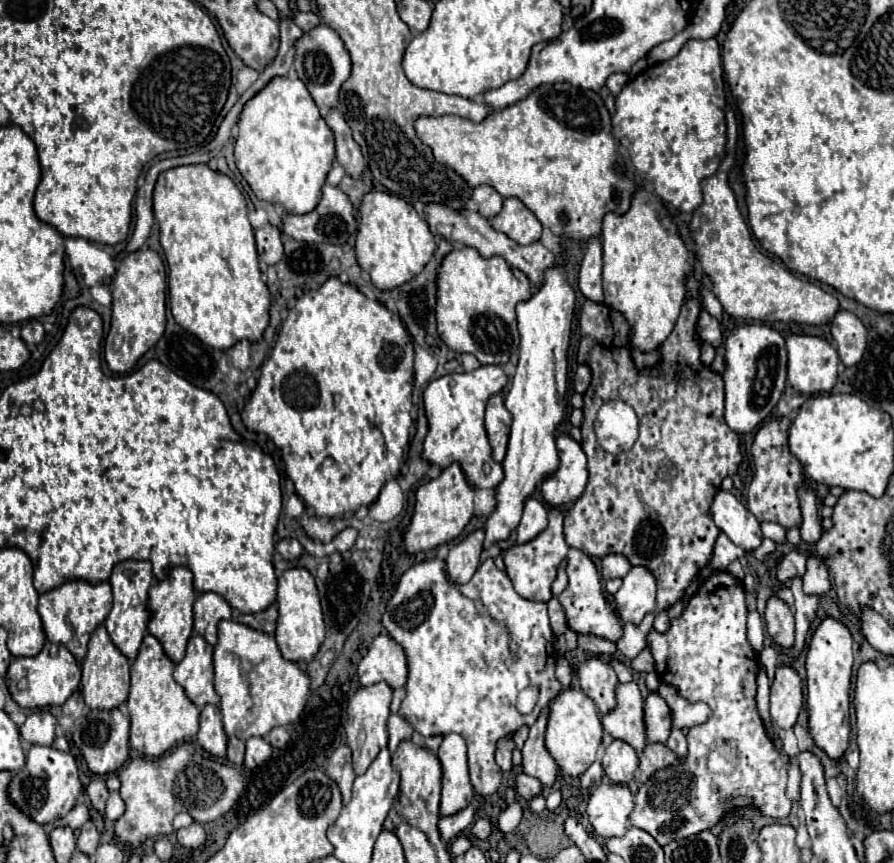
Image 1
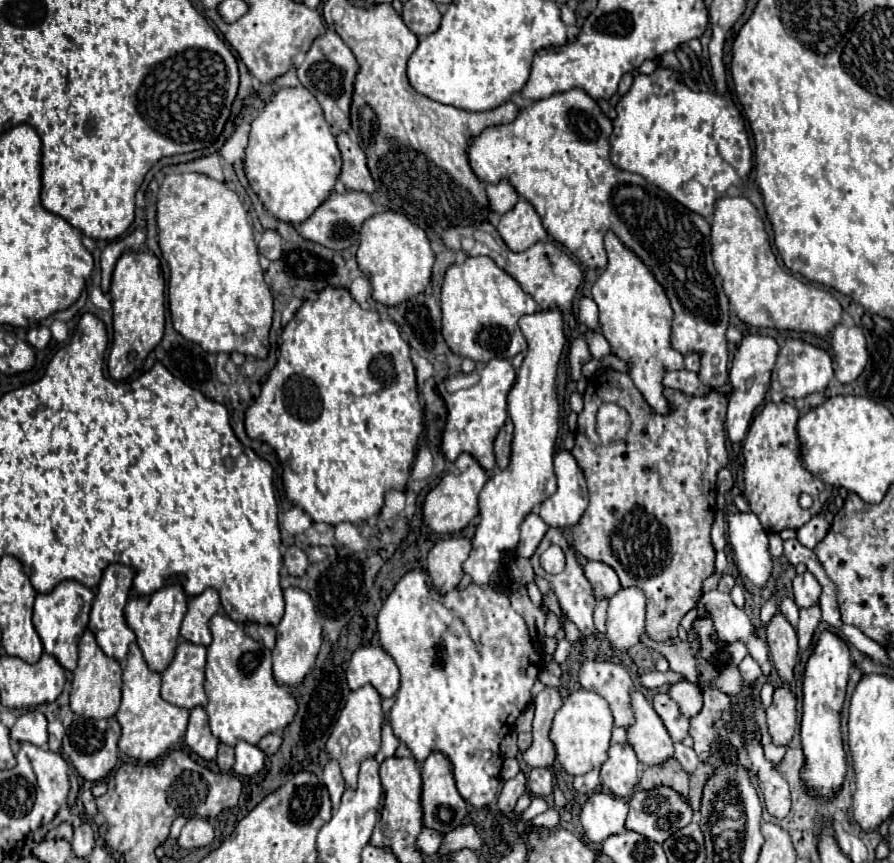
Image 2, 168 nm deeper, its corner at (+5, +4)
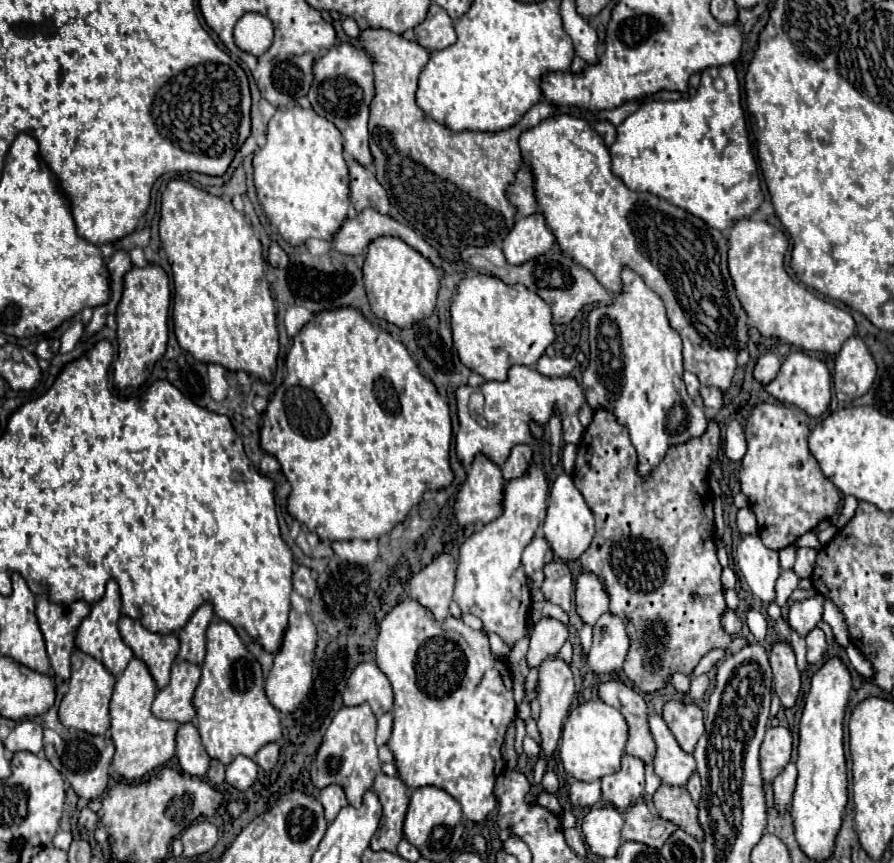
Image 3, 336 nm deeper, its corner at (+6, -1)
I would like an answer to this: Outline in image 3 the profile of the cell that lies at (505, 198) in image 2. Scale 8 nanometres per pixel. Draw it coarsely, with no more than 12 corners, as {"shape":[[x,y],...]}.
{"shape":[[522,167],[506,187],[518,217],[532,215],[534,199],[530,169]]}

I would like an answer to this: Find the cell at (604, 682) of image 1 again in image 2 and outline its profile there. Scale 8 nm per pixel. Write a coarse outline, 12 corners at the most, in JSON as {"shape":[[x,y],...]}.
{"shape":[[585,660],[579,682],[609,702],[615,726],[633,724],[635,686],[623,666]]}

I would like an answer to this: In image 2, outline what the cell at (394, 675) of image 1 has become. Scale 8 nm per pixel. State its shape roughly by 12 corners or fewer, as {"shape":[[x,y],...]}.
{"shape":[[381,646],[349,660],[351,690],[371,684],[383,698],[399,690],[399,670]]}

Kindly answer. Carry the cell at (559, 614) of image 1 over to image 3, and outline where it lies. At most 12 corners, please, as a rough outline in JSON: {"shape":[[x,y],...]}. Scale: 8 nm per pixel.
{"shape":[[540,619],[530,633],[528,665],[540,667],[568,639],[568,627]]}

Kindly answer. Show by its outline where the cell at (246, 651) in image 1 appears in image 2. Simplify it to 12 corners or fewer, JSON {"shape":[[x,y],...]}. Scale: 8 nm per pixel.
{"shape":[[209,620],[205,710],[213,736],[257,744],[293,720],[271,652]]}

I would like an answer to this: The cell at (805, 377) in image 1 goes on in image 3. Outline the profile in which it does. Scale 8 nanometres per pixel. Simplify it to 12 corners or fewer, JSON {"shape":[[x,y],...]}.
{"shape":[[790,353],[764,389],[820,417],[832,397],[828,367]]}

